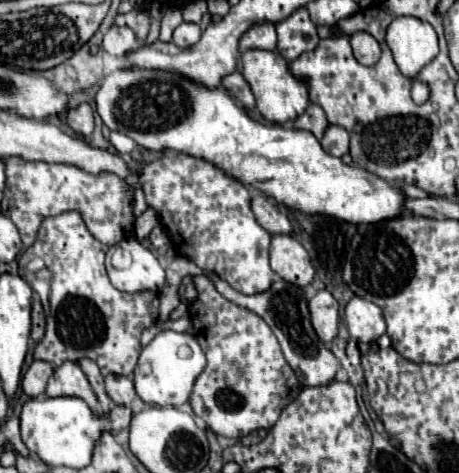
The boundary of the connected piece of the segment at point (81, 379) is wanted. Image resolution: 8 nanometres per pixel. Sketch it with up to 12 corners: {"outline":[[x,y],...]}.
{"outline":[[64,362],[48,380],[46,396],[82,398],[96,416],[100,406],[82,368]]}

